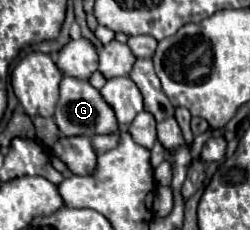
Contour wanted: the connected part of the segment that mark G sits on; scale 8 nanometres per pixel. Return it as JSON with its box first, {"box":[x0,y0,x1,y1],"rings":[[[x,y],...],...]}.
{"box":[54,77,116,137],"rings":[[[64,77],[60,83],[60,101],[54,113],[54,121],[62,135],[72,137],[72,135],[86,135],[94,137],[100,133],[112,133],[116,131],[116,117],[114,111],[108,107],[108,103],[102,99],[102,95],[88,83],[76,77]]]}

